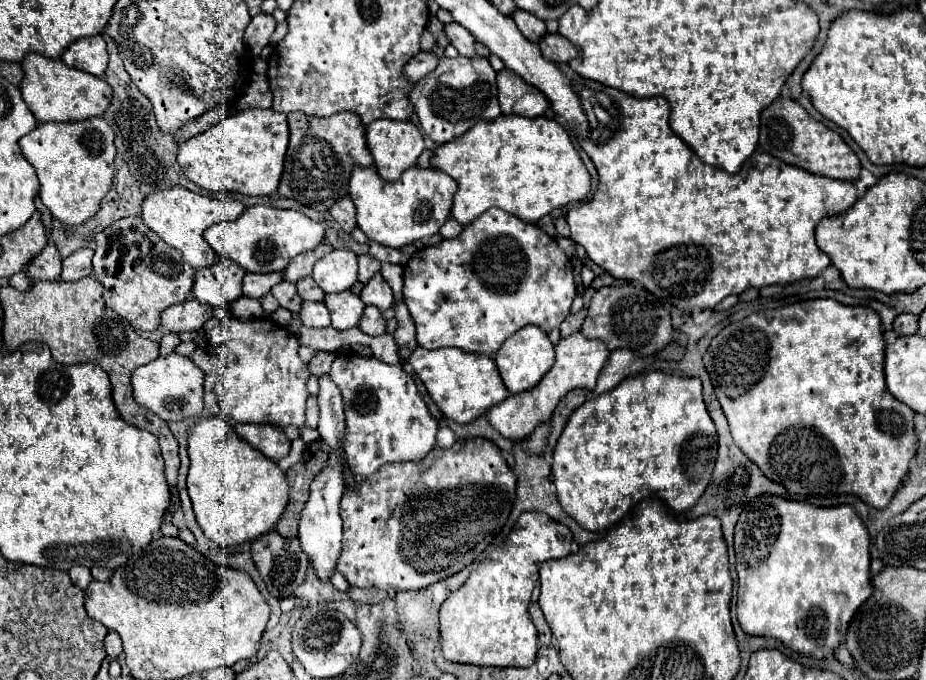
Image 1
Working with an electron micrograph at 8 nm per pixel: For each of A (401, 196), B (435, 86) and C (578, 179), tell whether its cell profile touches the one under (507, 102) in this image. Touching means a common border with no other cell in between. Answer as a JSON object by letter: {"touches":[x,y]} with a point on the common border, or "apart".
{"A":"apart","B":{"touches":[497,93]},"C":{"touches":[522,115]}}

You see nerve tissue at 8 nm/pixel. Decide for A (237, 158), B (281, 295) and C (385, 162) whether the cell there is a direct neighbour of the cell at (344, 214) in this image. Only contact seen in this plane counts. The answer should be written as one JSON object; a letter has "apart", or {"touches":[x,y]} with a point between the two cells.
{"A":"apart","B":"apart","C":"apart"}

